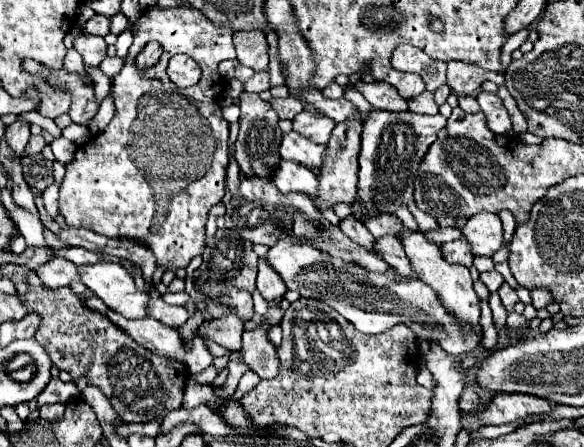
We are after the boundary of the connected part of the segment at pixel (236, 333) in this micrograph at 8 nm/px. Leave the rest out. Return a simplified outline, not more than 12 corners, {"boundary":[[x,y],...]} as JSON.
{"boundary":[[234,314],[202,324],[210,336],[232,352],[242,350],[244,322]]}

